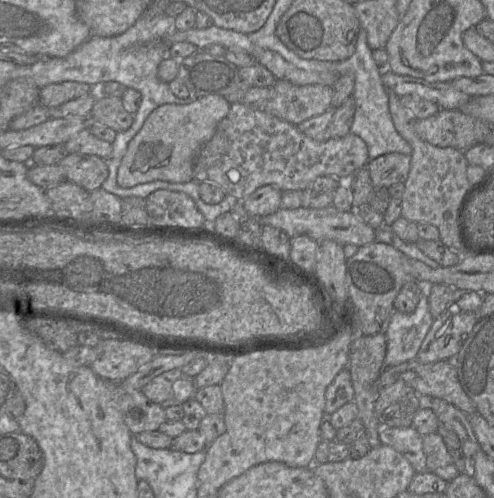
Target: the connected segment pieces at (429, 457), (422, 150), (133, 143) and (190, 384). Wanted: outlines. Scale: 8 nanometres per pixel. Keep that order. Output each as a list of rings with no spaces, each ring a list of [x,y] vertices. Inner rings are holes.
[[[438,432],[423,436],[423,451],[428,471],[436,474],[446,482],[450,482],[459,474],[448,452],[448,447]]]
[[[388,90],[389,111],[398,133],[411,145],[411,163],[408,177],[404,182],[401,201],[401,217],[416,223],[428,223],[439,231],[439,240],[460,255],[464,252],[459,240],[456,223],[458,205],[470,186],[467,179],[468,162],[464,151],[453,147],[438,147],[421,139],[415,131],[413,114],[400,102],[400,97]]]
[[[220,95],[202,96],[186,105],[164,104],[157,107],[129,142],[118,169],[117,184],[122,188],[131,188],[153,181],[192,181],[198,153],[211,140],[229,110],[230,104]]]
[[[176,368],[154,377],[141,391],[153,403],[167,408],[194,399],[198,389],[193,377]]]

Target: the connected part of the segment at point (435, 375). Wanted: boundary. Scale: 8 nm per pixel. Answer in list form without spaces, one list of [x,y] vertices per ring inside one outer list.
[[[416,360],[383,368],[378,378],[379,391],[397,380],[403,380],[419,395],[445,400],[465,414],[476,413],[476,407],[462,388],[453,360],[422,364]]]

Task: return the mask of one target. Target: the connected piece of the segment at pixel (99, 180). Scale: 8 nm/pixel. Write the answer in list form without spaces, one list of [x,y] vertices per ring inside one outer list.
[[[68,154],[58,164],[64,170],[66,180],[88,192],[102,187],[108,177],[107,161],[89,154]]]

